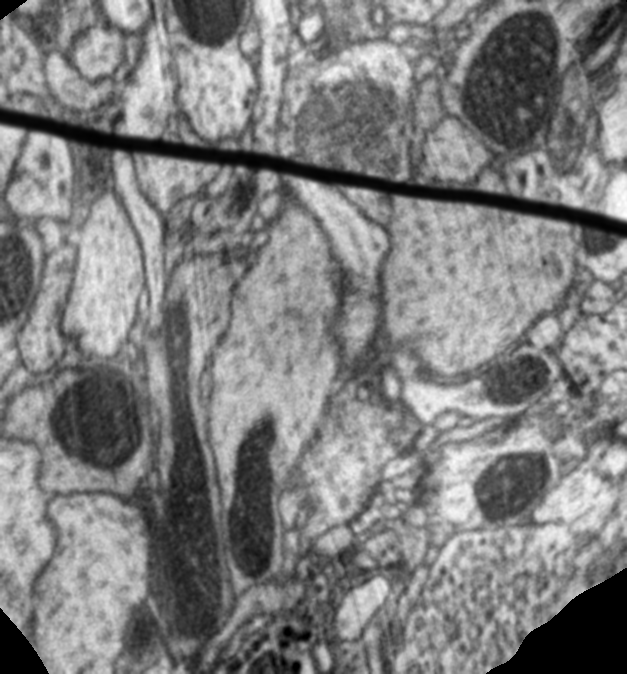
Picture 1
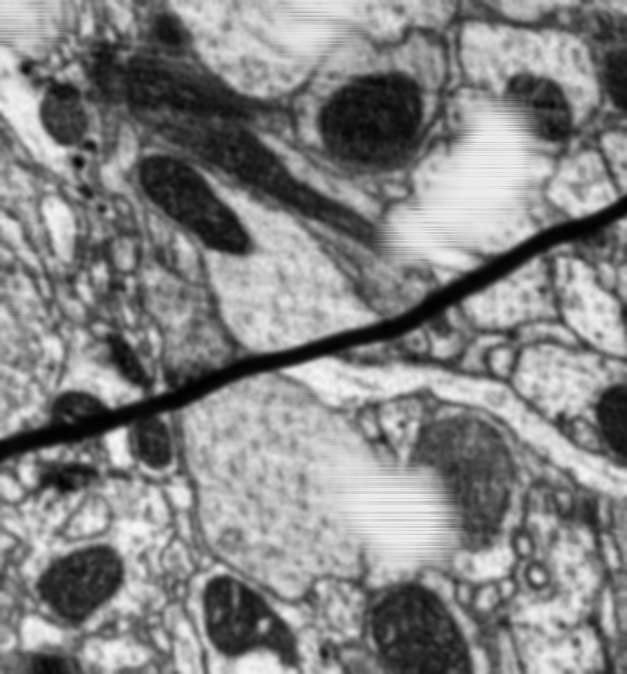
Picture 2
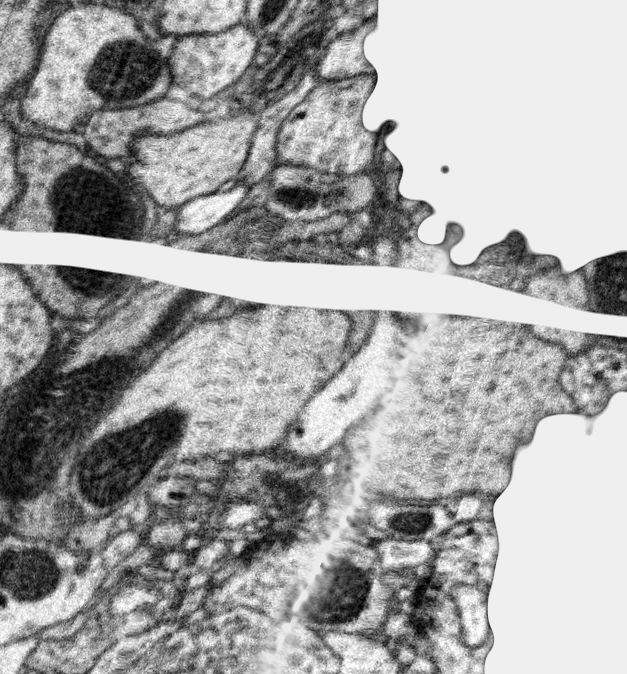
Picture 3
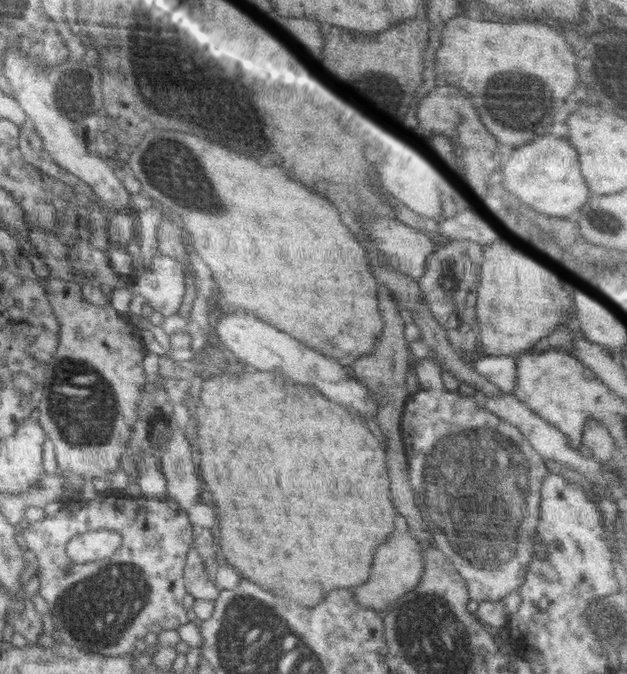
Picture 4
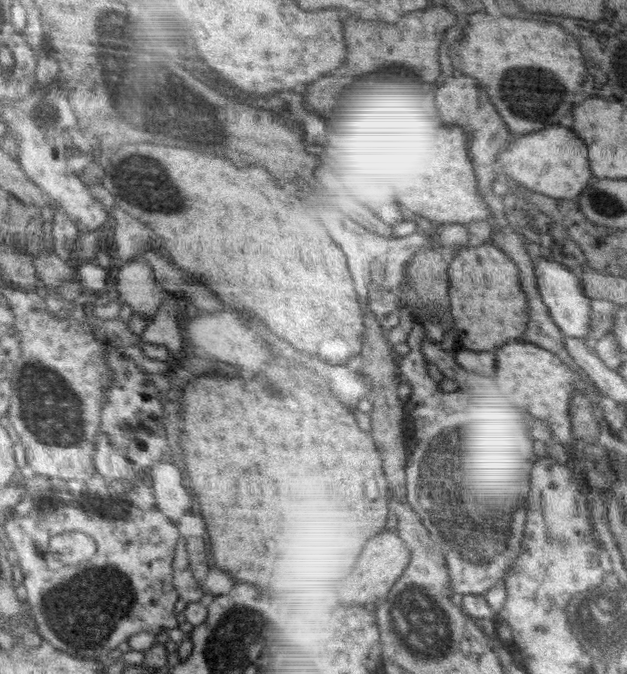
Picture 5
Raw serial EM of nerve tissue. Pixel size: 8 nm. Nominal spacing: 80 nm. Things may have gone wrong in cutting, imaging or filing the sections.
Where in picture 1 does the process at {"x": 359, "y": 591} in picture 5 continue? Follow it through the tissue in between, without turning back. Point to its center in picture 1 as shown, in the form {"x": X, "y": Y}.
{"x": 454, "y": 150}

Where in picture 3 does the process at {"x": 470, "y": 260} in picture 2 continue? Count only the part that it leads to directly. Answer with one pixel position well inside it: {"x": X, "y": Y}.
{"x": 202, "y": 212}

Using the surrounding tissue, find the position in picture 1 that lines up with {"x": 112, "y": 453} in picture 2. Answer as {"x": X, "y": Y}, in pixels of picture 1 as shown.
{"x": 558, "y": 403}

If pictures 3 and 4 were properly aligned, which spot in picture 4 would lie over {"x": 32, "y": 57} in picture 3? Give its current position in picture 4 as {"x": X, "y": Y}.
{"x": 508, "y": 13}

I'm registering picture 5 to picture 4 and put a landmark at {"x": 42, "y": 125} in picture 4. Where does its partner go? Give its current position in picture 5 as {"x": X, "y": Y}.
{"x": 16, "y": 141}

